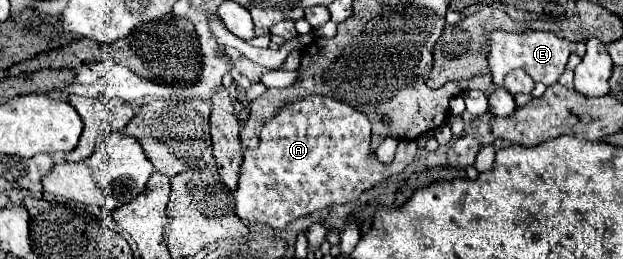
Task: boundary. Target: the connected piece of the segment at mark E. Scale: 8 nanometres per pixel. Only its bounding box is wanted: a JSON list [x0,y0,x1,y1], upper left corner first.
[486,30,570,88]

